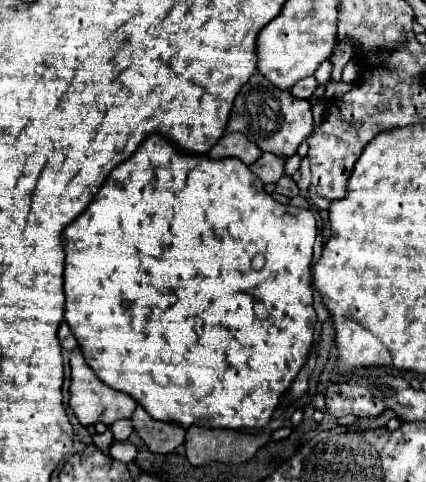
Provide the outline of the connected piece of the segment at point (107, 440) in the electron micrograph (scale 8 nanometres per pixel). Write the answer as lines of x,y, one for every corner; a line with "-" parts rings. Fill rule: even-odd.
110,428
103,434
95,434
93,437
93,444
102,449
106,455
109,454
110,447
112,445
113,436

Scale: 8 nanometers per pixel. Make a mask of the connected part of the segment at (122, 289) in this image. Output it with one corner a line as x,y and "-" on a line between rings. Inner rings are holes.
158,133
146,137
138,151
116,171
130,171
130,175
124,183
104,183
88,209
62,233
62,245
66,251
64,321
78,339
86,363
94,369
100,381
112,389
132,395
154,419
176,421
182,427
264,427
270,421
280,395
290,387
300,367
304,365
314,337
316,313
312,309
312,247
316,239
316,221
312,211
278,203
264,191
264,183
240,159
210,159
208,155
188,155
174,147
172,141
162,139
-
256,253
266,257
266,265
260,271
250,267
250,261

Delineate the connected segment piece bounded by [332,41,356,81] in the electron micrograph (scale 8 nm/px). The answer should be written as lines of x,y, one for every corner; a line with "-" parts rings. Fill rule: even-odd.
338,41
336,49
334,49
334,55
332,55
332,63
334,63
334,69
332,69
332,81
340,81
340,73
342,73
342,67
356,57
356,47
352,43
346,43
346,41

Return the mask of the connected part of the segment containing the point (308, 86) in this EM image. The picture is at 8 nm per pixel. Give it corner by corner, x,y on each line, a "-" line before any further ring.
304,77
290,89
290,93
298,99
310,99
310,95
316,91
316,87
318,87
316,77

